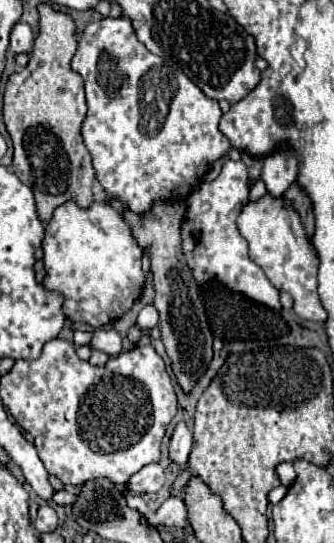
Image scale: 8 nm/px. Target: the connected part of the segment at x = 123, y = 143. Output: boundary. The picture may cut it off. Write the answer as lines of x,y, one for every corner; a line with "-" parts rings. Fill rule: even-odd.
102,18
100,22
88,24
78,38
72,70
82,76
86,88
88,112
82,122
82,138
92,154
96,178
108,196
116,196
132,212
148,212
154,200
184,198
188,192
186,186
198,184
208,168
230,152
230,142
218,130
218,120
222,116
218,102
206,98
206,94
202,94
202,90
194,86
178,66
166,64
156,54
150,54
150,50
136,40
130,20
-
108,76
120,78
122,84
118,88
110,86
106,80

